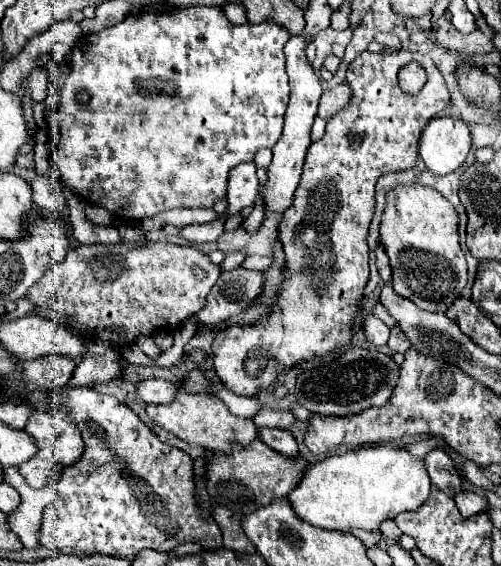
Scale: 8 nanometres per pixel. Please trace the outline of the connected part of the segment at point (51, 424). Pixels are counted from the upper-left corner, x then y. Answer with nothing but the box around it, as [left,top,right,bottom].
[18,412,84,488]

